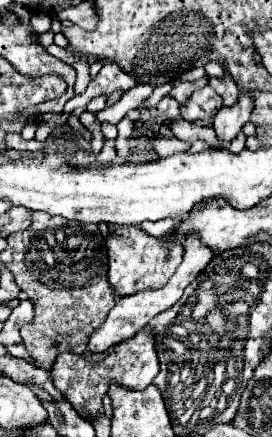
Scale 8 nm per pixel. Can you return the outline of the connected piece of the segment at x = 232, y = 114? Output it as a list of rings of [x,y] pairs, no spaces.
[[[248,91],[240,93],[240,101],[236,101],[236,105],[232,107],[222,107],[216,117],[214,117],[214,131],[220,143],[224,141],[232,141],[244,127],[244,123],[250,119],[254,105],[252,105],[252,97],[248,97]]]

